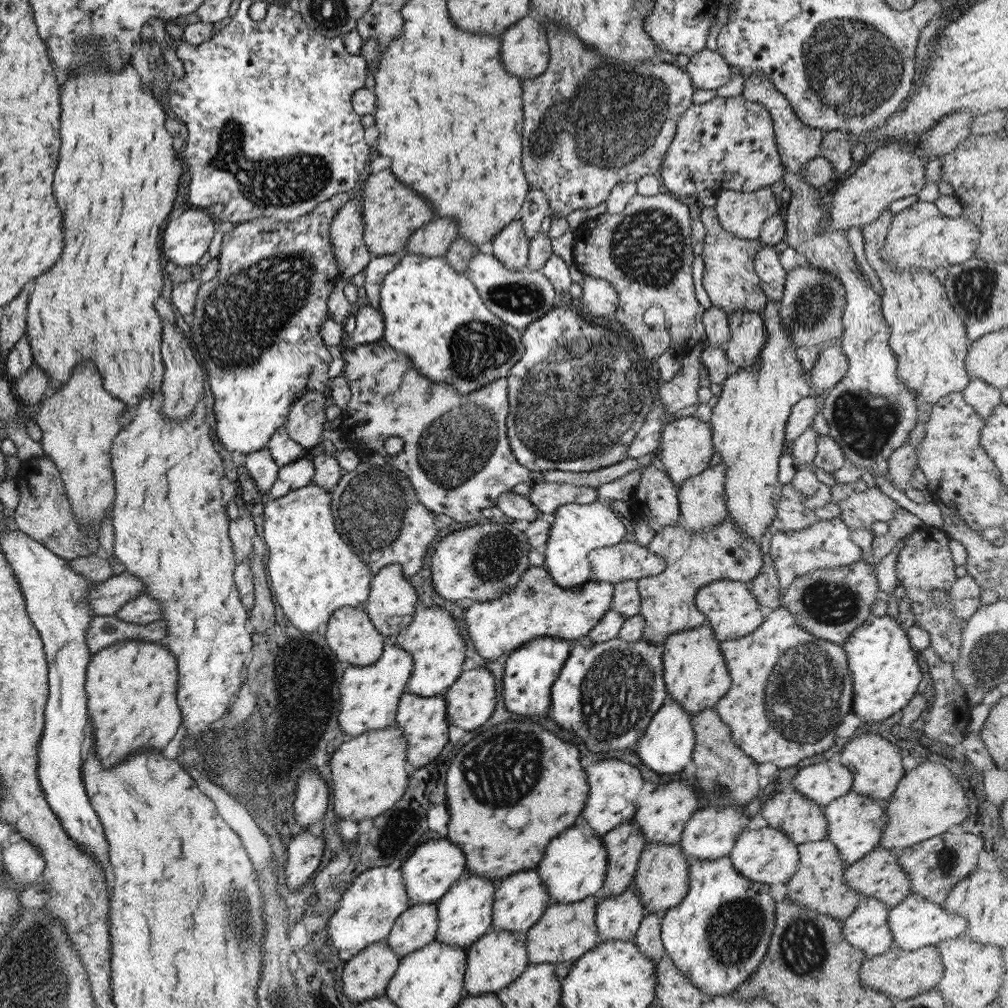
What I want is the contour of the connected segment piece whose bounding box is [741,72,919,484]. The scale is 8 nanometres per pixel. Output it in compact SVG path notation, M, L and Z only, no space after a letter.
M752 72L748 74L748 78L744 79L743 90L741 96L749 102L761 104L770 114L771 122L774 128L775 148L780 156L780 161L784 170L782 174L783 185L789 190L790 199L788 200L787 209L785 210L785 235L787 235L787 245L793 248L798 254L798 258L804 264L824 270L831 276L834 276L844 288L844 307L841 313L841 324L843 325L840 347L845 353L848 360L846 373L841 380L833 386L832 389L826 391L823 409L821 410L823 418L828 426L827 435L834 440L839 446L844 460L851 462L855 468L862 472L867 471L871 476L873 474L881 476L890 484L889 475L887 475L887 460L891 452L902 446L911 430L917 426L917 404L919 402L916 394L907 389L903 381L900 381L895 374L897 359L895 353L888 345L889 327L882 317L880 309L880 298L869 285L867 277L858 271L858 263L856 263L851 246L847 242L847 231L845 229L835 230L833 227L827 227L824 231L816 231L820 228L820 224L826 222L826 214L828 214L829 188L815 188L809 186L804 179L804 166L819 155L821 131L801 124L795 113L785 101L785 98L775 91L775 87L771 85L768 78L760 74L760 72Z

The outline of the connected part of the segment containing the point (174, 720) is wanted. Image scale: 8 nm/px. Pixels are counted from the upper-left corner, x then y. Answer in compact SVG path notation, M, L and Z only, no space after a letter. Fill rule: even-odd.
M114 642L92 654L85 669L91 739L104 769L140 750L160 751L181 724L177 708L177 659L161 642Z

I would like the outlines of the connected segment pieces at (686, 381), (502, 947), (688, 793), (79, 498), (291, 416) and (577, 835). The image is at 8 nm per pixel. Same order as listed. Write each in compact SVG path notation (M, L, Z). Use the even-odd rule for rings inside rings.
M702 344L695 345L686 355L682 355L679 370L659 388L659 400L656 404L666 410L668 417L674 417L677 410L699 402L697 389L702 381L699 379L701 363L697 358L701 354L702 347Z
M489 930L477 942L473 942L466 952L465 973L463 973L464 994L467 996L496 993L506 988L519 977L528 965L527 952L523 944L524 936L511 932Z
M679 779L677 782L669 782L667 786L661 784L651 794L639 798L635 815L631 818L631 821L635 822L642 832L645 844L657 841L672 845L680 841L685 823L701 807L701 799L697 798L698 794L691 786L687 780Z
M91 360L76 364L61 388L41 399L34 420L41 429L43 456L53 462L64 484L76 524L86 535L97 535L99 523L114 500L109 450L113 439L129 423L130 409L101 388L101 376Z
M307 391L294 402L283 424L289 439L305 450L318 447L327 424L324 410L328 403L328 396L322 391Z
M573 824L549 841L535 869L548 892L550 904L577 902L603 886L607 870L606 848L601 837L594 835L591 829Z

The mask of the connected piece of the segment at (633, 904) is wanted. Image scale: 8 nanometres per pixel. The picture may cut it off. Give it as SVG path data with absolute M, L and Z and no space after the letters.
M633 880L616 895L596 899L595 930L599 942L631 942L641 924L643 908Z

